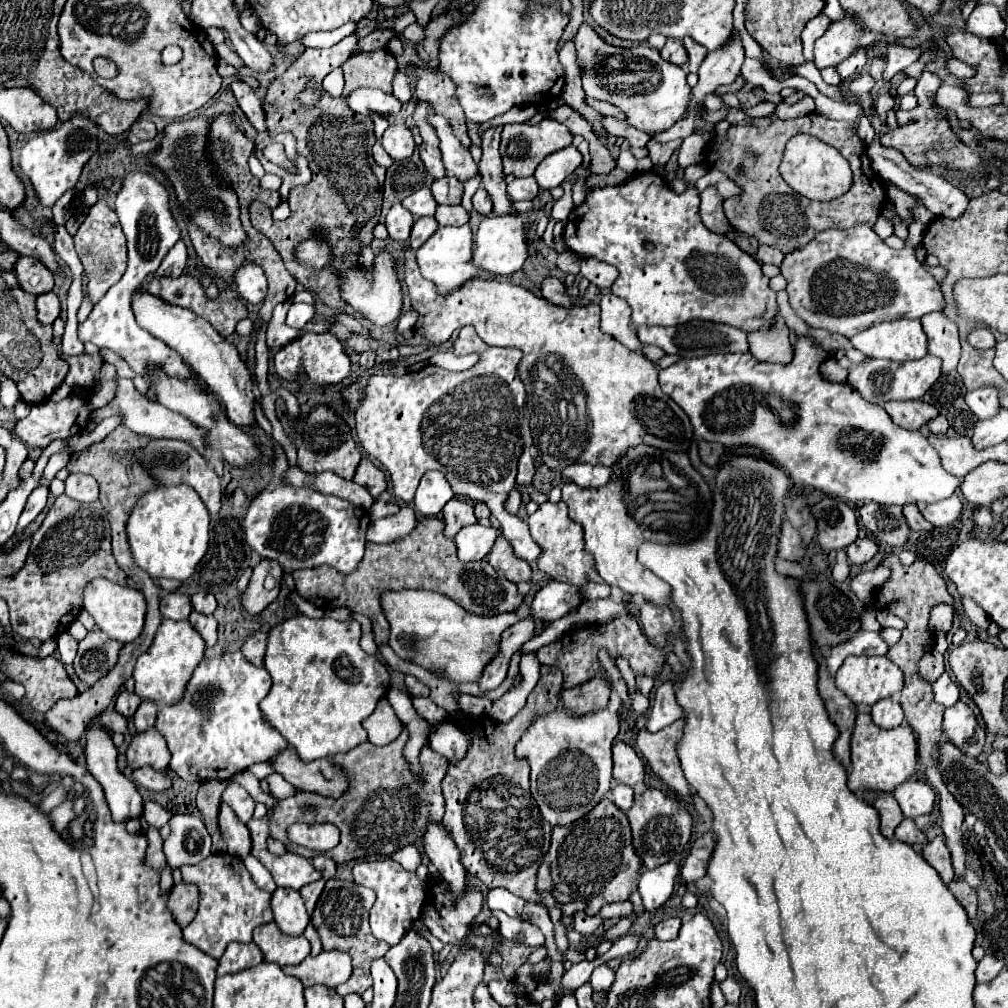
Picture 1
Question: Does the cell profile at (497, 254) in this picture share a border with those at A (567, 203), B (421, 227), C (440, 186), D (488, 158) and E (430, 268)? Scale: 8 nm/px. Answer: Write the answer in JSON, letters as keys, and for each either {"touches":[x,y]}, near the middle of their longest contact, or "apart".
{"A":"apart","B":"apart","C":"apart","D":{"touches":[503,215]},"E":{"touches":[472,255]}}

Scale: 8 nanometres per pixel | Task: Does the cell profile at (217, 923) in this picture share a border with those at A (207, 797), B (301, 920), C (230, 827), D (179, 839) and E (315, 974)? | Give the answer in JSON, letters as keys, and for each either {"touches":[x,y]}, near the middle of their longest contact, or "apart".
{"A":{"touches":[219,853]},"B":{"touches":[269,907]},"C":{"touches":[234,855]},"D":{"touches":[196,862]},"E":"apart"}

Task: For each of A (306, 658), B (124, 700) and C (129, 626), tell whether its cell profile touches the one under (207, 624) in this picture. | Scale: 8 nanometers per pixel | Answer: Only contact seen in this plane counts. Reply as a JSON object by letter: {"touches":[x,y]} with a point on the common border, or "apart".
{"A":"apart","B":"apart","C":"apart"}

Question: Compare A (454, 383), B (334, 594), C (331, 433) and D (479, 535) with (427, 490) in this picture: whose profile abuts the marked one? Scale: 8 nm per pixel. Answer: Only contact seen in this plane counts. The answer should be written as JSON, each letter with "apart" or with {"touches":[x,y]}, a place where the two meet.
{"A":{"touches":[444,476]},"B":{"touches":[429,516]},"C":"apart","D":"apart"}

